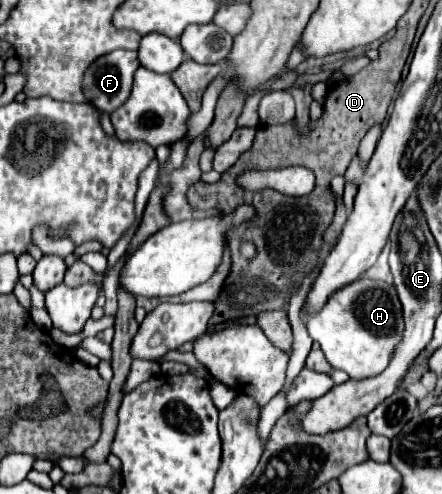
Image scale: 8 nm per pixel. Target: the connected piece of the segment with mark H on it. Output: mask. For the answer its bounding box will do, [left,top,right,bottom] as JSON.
[304,278,404,380]

